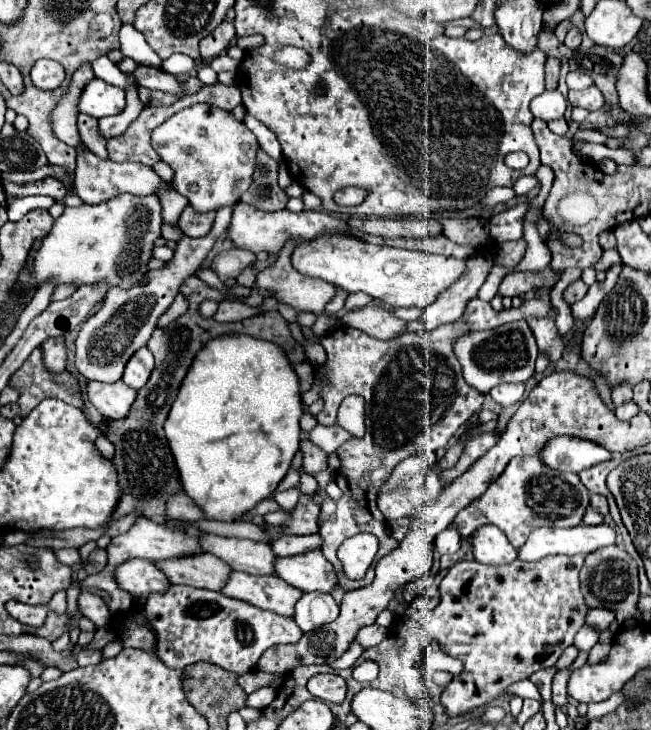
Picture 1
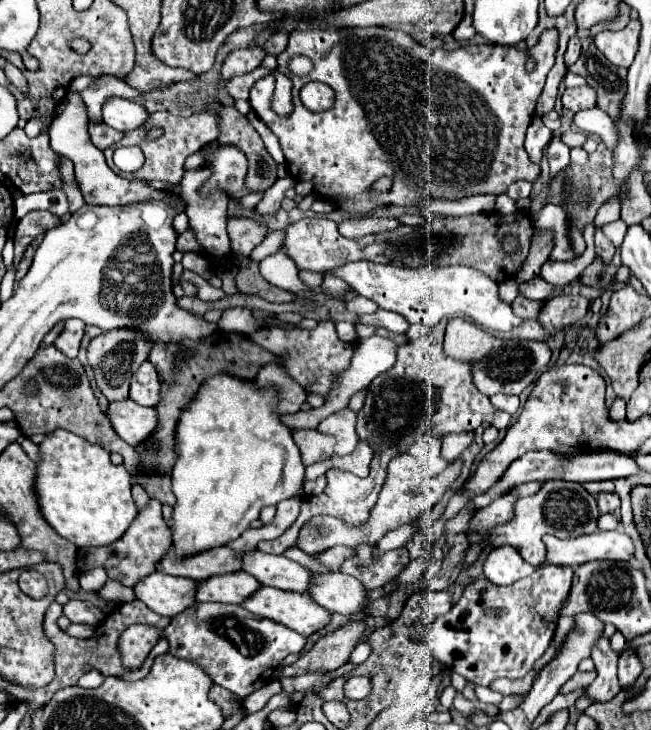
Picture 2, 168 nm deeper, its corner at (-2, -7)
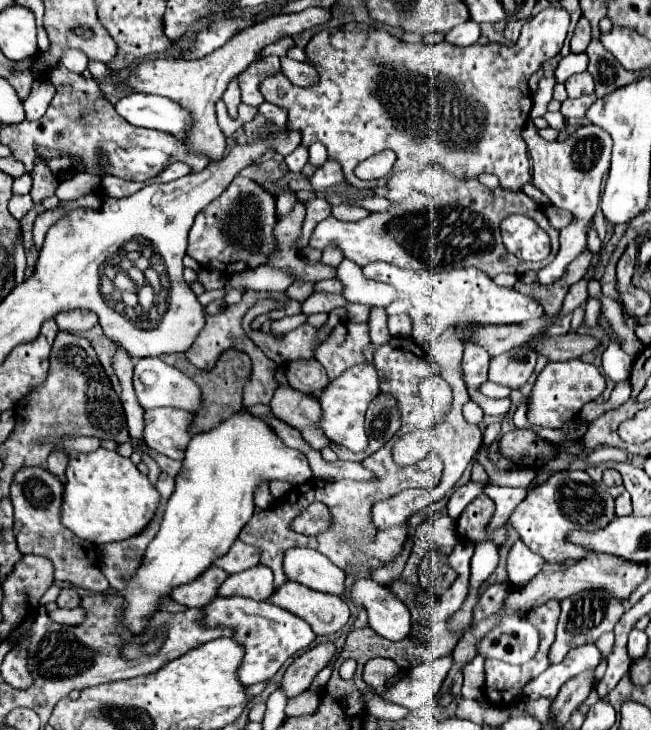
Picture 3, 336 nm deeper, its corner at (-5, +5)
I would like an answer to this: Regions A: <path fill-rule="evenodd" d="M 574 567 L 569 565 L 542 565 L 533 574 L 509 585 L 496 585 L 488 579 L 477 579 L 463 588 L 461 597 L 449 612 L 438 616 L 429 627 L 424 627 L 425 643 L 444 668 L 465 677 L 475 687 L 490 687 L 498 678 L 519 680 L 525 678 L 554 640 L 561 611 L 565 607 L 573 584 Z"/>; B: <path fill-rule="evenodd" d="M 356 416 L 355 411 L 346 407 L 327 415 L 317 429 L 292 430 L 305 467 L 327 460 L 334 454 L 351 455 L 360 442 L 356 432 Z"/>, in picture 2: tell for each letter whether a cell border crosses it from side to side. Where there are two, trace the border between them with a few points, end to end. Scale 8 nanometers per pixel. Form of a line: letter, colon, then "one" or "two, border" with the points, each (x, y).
A: one
B: two, border (315, 429), (334, 438), (334, 453)

